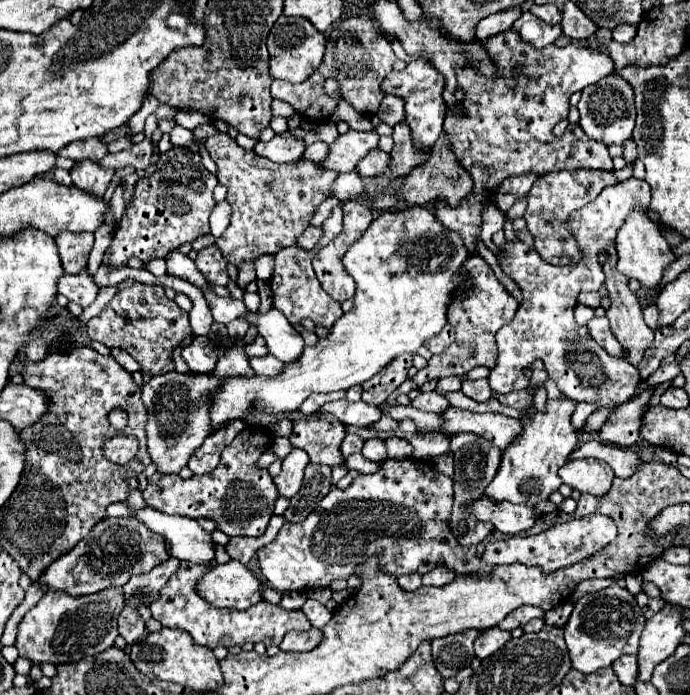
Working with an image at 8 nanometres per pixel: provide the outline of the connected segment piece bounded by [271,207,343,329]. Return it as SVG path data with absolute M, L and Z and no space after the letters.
M335 207L331 217L323 223L321 241L311 251L299 251L295 247L289 247L289 249L281 249L281 253L275 255L275 271L271 277L273 309L281 309L289 321L311 319L311 321L315 321L315 325L331 329L333 323L339 319L339 315L341 315L339 301L335 301L329 293L323 291L323 287L319 285L315 271L311 267L311 259L323 245L327 245L327 241L331 241L335 237L335 231L341 231L341 221L343 221L343 211L341 211L341 207Z

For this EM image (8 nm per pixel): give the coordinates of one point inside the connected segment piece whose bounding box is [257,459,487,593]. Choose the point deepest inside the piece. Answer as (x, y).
(401, 513)

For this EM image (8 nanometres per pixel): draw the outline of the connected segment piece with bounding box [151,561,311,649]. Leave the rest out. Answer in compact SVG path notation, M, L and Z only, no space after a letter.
M181 561L177 573L163 587L161 601L155 601L151 605L153 619L157 619L163 627L187 631L197 645L205 645L209 649L215 649L219 645L231 647L231 645L245 645L245 643L263 643L267 647L279 645L287 631L305 631L311 627L311 623L301 611L287 611L267 601L261 601L255 607L249 607L245 611L221 609L221 607L209 605L209 601L205 601L199 593L195 593L197 583L209 569L211 565L193 565L189 561Z

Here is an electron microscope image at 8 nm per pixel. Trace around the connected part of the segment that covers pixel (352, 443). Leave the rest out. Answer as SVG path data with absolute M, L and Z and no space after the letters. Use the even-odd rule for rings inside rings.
M347 433L345 439L343 439L343 443L341 443L341 453L343 453L343 457L349 457L349 455L353 455L353 453L361 453L363 443L365 443L365 441L363 441L359 435Z

